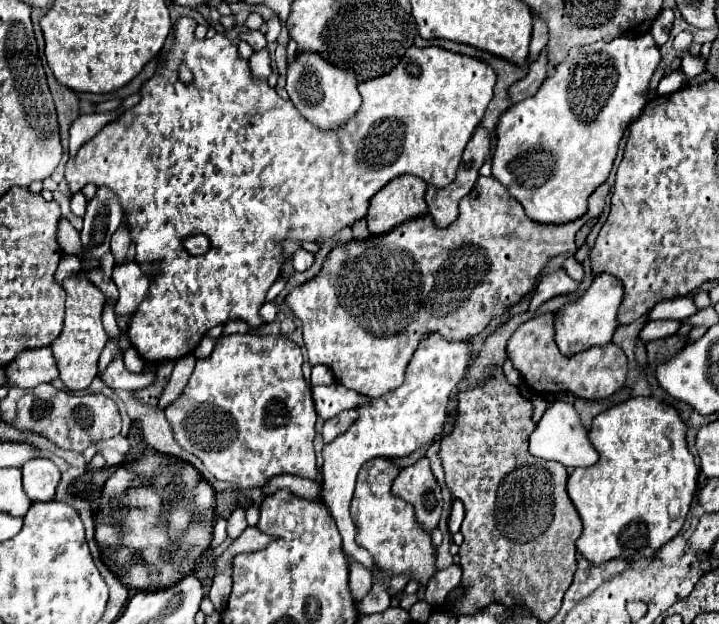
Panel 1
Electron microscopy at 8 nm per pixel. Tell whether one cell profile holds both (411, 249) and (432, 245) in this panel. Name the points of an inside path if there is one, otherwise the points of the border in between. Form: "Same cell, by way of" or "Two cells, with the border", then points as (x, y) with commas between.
Same cell, by way of (423, 251)

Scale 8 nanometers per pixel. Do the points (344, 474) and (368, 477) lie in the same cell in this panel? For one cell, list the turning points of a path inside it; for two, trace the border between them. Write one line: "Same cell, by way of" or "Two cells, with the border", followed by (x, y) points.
Two cells, with the border (371, 557), (366, 549), (356, 543), (356, 525), (354, 525), (351, 518), (351, 502), (360, 469), (369, 460), (376, 457), (389, 458)

